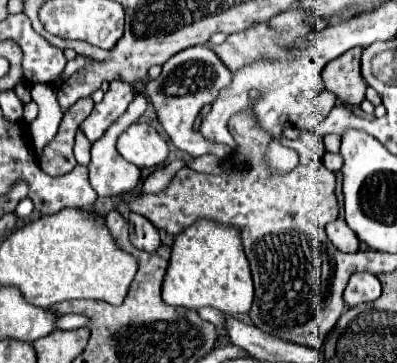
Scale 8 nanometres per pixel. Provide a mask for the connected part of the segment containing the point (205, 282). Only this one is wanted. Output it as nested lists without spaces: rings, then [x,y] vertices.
[[[197,220],[175,236],[171,262],[163,280],[163,300],[171,306],[193,310],[213,306],[231,316],[249,312],[253,304],[253,280],[239,230],[215,220]]]

